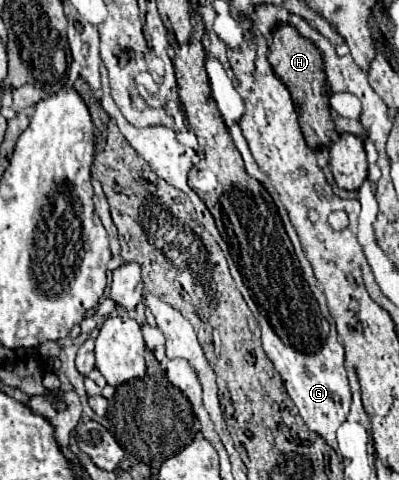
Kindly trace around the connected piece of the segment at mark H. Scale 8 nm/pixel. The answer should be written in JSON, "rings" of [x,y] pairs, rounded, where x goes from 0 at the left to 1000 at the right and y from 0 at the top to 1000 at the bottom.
{"rings":[[[697,48],[682,65],[682,94],[677,94],[672,127],[682,144],[692,148],[692,156],[712,169],[712,177],[732,194],[737,223],[752,244],[752,265],[757,265],[772,306],[782,310],[822,306],[827,285],[837,277],[837,252],[827,240],[827,181],[817,173],[807,106],[777,81],[757,77],[737,52]]]}

